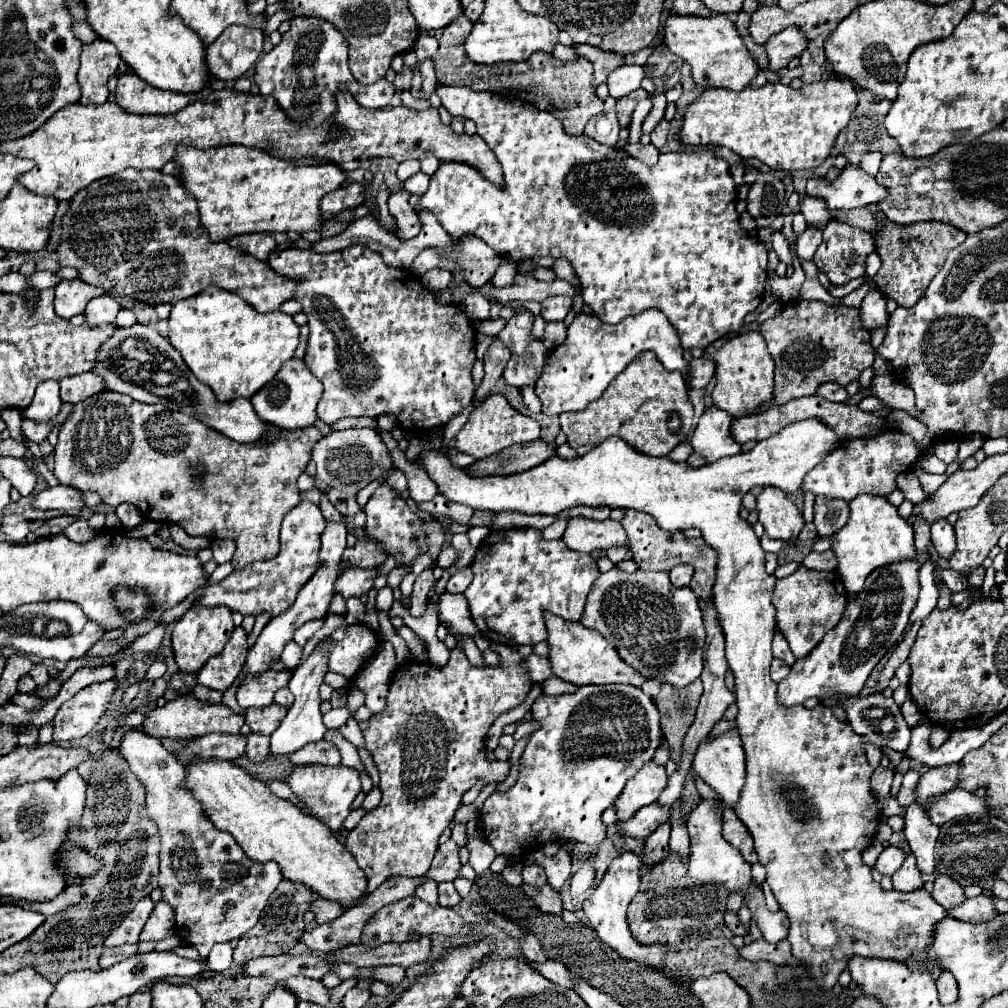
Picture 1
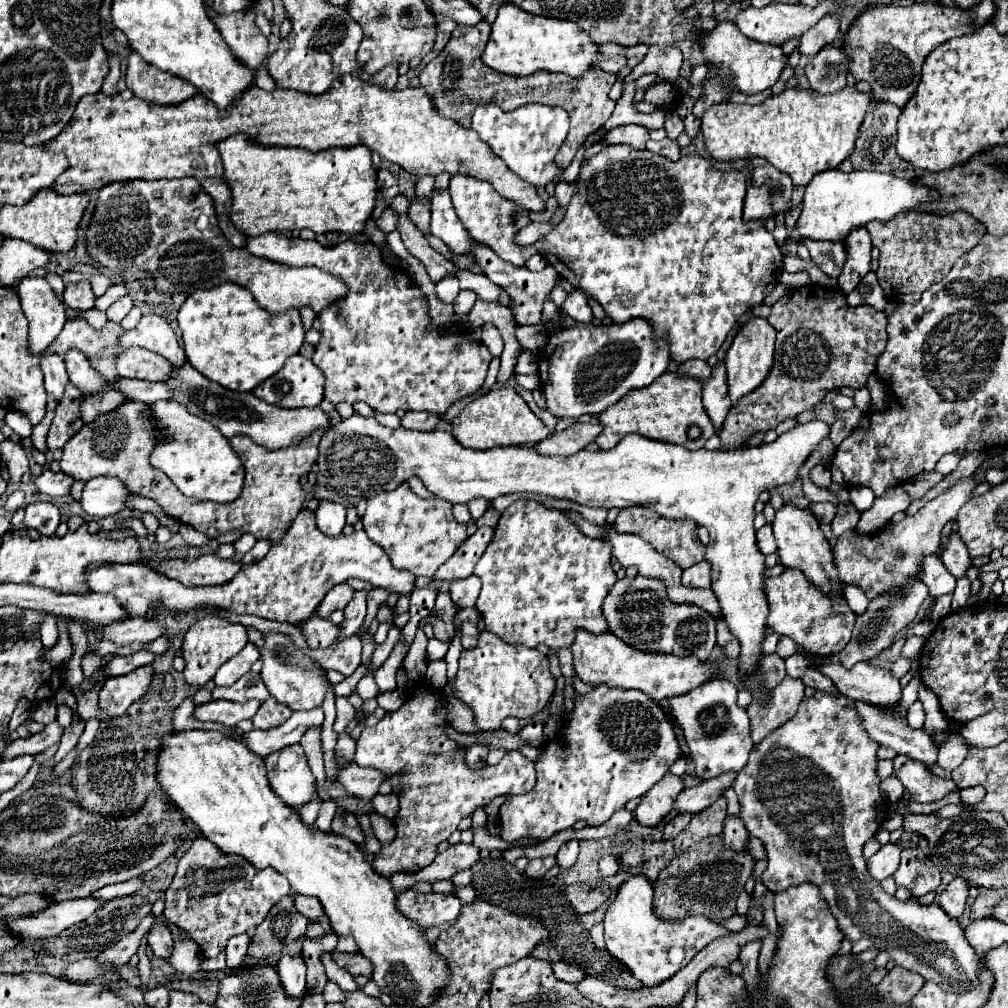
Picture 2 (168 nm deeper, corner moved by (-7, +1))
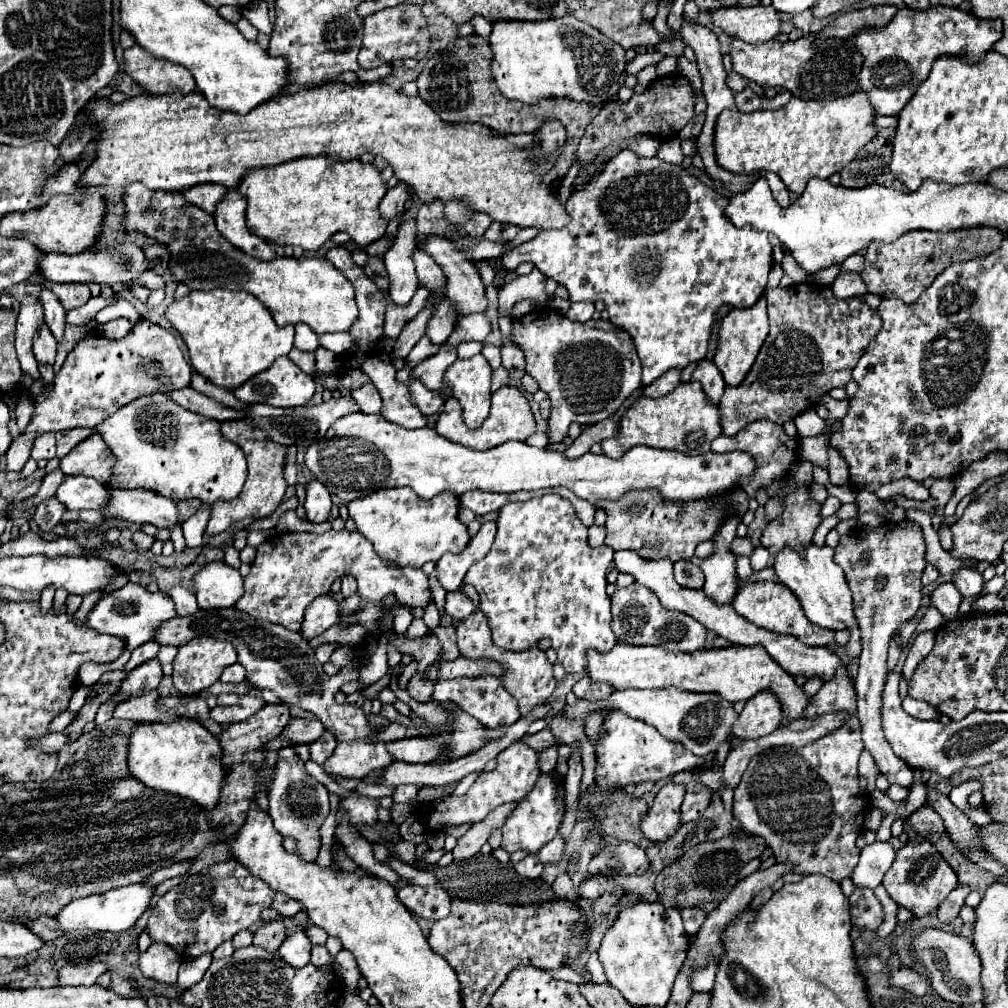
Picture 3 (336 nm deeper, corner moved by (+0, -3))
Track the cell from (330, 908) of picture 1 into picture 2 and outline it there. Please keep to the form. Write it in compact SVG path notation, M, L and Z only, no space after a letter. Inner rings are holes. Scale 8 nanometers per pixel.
M294 895L294 899L296 899L296 909L306 919L314 921L314 919L318 919L318 917L324 915L324 909L322 909L322 905L320 905L318 899L314 899L314 897L302 897L302 895Z

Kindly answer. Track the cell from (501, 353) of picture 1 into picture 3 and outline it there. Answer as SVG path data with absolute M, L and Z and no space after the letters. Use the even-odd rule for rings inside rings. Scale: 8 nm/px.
M431 237L425 245L425 253L429 253L447 275L447 297L455 301L461 315L485 313L487 297L485 287L481 283L479 271L473 261L469 261L461 251L457 251L451 241L441 237Z

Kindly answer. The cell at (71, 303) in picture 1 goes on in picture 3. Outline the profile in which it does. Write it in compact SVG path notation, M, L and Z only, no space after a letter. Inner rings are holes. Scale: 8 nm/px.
M53 283L51 289L55 291L55 295L59 297L61 305L67 311L75 309L75 307L81 307L83 303L87 303L91 299L91 291L83 283Z

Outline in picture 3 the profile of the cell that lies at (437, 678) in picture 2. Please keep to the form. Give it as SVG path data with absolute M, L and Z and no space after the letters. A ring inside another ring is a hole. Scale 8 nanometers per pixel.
M465 677L465 679L453 679L453 681L439 681L435 683L433 699L441 703L455 703L457 707L461 707L465 713L475 717L487 729L513 725L521 717L519 707L515 707L515 699L507 693L503 683L499 683L499 679L495 677L477 677L477 679Z

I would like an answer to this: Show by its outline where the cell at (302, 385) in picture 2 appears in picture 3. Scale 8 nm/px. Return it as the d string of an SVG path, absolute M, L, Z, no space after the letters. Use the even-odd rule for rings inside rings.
M279 357L267 371L251 377L247 383L233 389L233 393L237 399L247 401L247 403L267 403L275 407L299 407L311 401L315 393L315 379L313 375L303 373L289 357Z

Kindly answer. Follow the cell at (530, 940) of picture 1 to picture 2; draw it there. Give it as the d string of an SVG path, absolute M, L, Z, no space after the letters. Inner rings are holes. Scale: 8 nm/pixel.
M554 961L552 963L552 971L560 981L566 981L566 983L576 983L586 975L580 967L574 967L574 965L564 963L564 961Z

